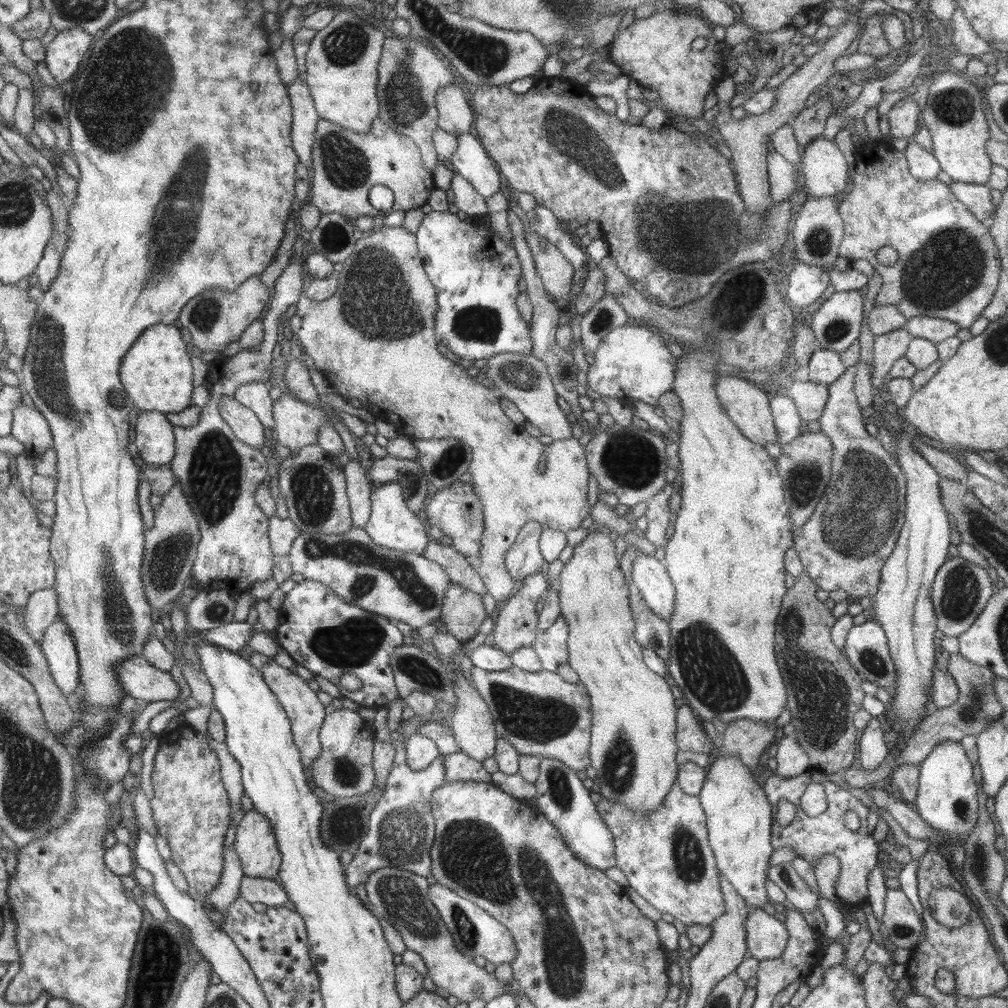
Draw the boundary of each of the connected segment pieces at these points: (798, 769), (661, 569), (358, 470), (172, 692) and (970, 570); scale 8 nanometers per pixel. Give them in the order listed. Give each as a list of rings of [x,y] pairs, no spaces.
[[[790,735],[778,740],[778,751],[775,758],[777,770],[774,774],[784,778],[792,778],[811,768],[808,755]]]
[[[642,552],[636,553],[632,559],[632,579],[652,613],[669,623],[676,590],[664,562]]]
[[[350,459],[345,466],[347,497],[351,510],[351,524],[364,528],[371,515],[371,489],[362,463]]]
[[[134,655],[116,668],[125,696],[148,702],[176,699],[180,687],[168,671],[162,671],[143,658]]]
[[[950,556],[946,563],[938,570],[934,585],[932,586],[931,598],[933,610],[937,618],[938,630],[946,636],[953,637],[959,637],[965,630],[968,630],[968,627],[976,620],[976,617],[982,612],[988,600],[992,597],[992,585],[995,582],[995,580],[989,577],[987,570],[981,568],[978,564],[972,564],[972,562],[968,562],[968,560],[958,556]]]

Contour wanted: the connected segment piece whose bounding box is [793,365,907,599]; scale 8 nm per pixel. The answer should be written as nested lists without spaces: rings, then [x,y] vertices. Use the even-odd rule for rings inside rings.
[[[856,365],[845,368],[839,378],[829,384],[828,400],[819,421],[820,431],[831,440],[833,446],[831,477],[812,516],[804,526],[796,528],[798,536],[793,544],[804,571],[817,588],[830,594],[841,589],[853,598],[863,599],[874,598],[878,593],[880,571],[893,552],[904,525],[907,478],[896,459],[864,428],[861,406],[854,390],[856,369]]]

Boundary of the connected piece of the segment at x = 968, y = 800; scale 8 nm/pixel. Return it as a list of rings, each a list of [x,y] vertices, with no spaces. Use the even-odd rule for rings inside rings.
[[[943,740],[935,746],[919,767],[919,787],[914,809],[933,829],[941,832],[955,832],[969,835],[978,824],[977,784],[972,774],[974,768],[958,740]]]

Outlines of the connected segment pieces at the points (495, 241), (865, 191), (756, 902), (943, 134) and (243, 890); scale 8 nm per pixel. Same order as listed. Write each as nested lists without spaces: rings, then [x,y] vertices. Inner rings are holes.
[[[431,211],[424,215],[422,222],[415,233],[417,247],[421,254],[422,264],[424,270],[430,279],[430,282],[435,286],[437,296],[437,313],[435,314],[436,322],[436,337],[439,344],[443,344],[444,348],[448,347],[454,354],[457,354],[460,358],[466,358],[466,360],[482,360],[482,358],[488,358],[500,353],[516,353],[522,355],[531,354],[531,336],[528,323],[520,316],[516,299],[521,293],[518,289],[518,282],[522,276],[521,264],[519,258],[516,256],[515,249],[512,246],[508,246],[498,235],[494,234],[493,230],[490,230],[491,222],[489,215],[477,216],[475,219],[470,216],[465,220],[460,220],[456,213]]]
[[[885,140],[862,143],[855,149],[855,160],[852,192],[838,207],[844,221],[839,256],[851,261],[864,258],[880,274],[882,286],[875,298],[876,307],[890,304],[908,320],[920,316],[941,318],[955,322],[959,328],[970,329],[992,300],[1001,273],[999,250],[989,228],[956,199],[944,182],[914,178],[909,171],[905,151],[890,148]],[[882,246],[892,246],[898,253],[898,260],[892,266],[885,266],[878,261],[876,252]]]
[[[712,754],[712,764],[708,766],[699,799],[707,818],[708,842],[715,854],[717,869],[736,889],[749,907],[760,907],[768,900],[766,877],[770,868],[770,856],[774,853],[771,845],[772,810],[764,789],[754,779],[754,775],[745,764],[734,755]]]
[[[939,71],[933,74],[930,80],[930,92],[926,106],[921,111],[920,124],[924,124],[930,132],[932,154],[939,160],[941,170],[944,170],[952,181],[988,186],[993,163],[985,149],[990,139],[990,130],[982,109],[981,92],[984,88],[959,72]]]
[[[243,875],[239,893],[240,897],[245,898],[251,904],[261,902],[273,908],[283,906],[282,904],[289,900],[286,891],[274,879],[269,878],[252,878]]]

